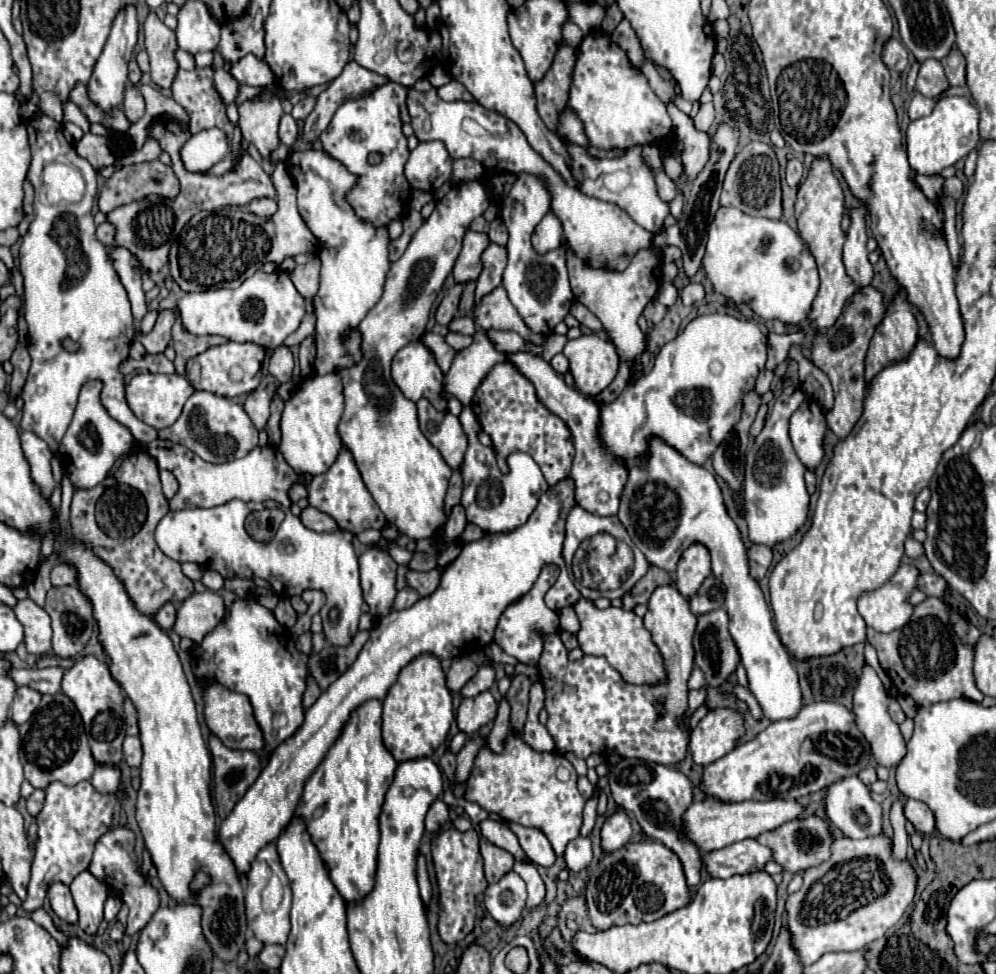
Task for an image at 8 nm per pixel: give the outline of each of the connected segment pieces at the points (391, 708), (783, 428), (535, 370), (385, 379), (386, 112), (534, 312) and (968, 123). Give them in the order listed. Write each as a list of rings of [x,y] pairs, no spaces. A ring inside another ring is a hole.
[[[430,653],[418,655],[400,671],[398,681],[390,687],[382,703],[384,745],[398,763],[414,757],[430,757],[446,739],[450,723],[454,719],[452,693],[446,687],[446,673],[440,659]]]
[[[786,387],[764,423],[764,429],[756,437],[752,449],[746,455],[746,479],[744,479],[744,517],[750,529],[750,541],[762,545],[776,545],[790,539],[808,519],[810,495],[804,487],[806,467],[794,453],[788,437],[788,419],[804,401],[800,387]]]
[[[512,353],[512,355],[508,355],[508,361],[512,361],[518,367],[518,371],[534,383],[540,401],[552,413],[556,413],[572,431],[576,457],[572,463],[570,479],[576,485],[576,503],[594,515],[602,515],[602,517],[616,515],[618,505],[620,505],[622,485],[626,485],[628,471],[618,459],[608,455],[608,451],[602,447],[602,443],[598,439],[598,409],[600,409],[598,403],[582,397],[576,389],[568,387],[564,383],[564,379],[560,379],[556,375],[556,371],[542,357],[534,357],[530,353]]]
[[[458,183],[436,203],[434,213],[412,237],[404,255],[392,263],[382,299],[360,321],[362,359],[348,369],[336,369],[344,385],[344,413],[338,425],[342,445],[352,453],[366,489],[378,503],[384,517],[412,539],[440,537],[436,533],[444,517],[444,495],[452,469],[422,435],[416,403],[406,399],[392,381],[390,365],[394,355],[424,335],[430,307],[454,267],[462,237],[472,219],[490,205],[490,195],[480,183]]]
[[[388,81],[370,95],[342,103],[328,129],[320,135],[324,153],[340,161],[352,175],[358,177],[356,185],[346,193],[346,201],[362,221],[370,221],[374,227],[388,227],[390,221],[402,219],[408,211],[412,189],[404,177],[404,163],[410,151],[406,147],[400,121],[400,105],[406,101],[406,91],[408,89],[404,85]],[[374,151],[382,153],[382,161],[378,165],[368,163],[368,155]]]
[[[516,173],[516,181],[508,191],[506,199],[502,201],[502,219],[508,229],[508,245],[506,245],[508,265],[504,269],[502,285],[512,305],[522,315],[524,323],[532,331],[544,335],[550,335],[554,331],[556,323],[564,319],[574,301],[566,273],[566,253],[562,249],[554,249],[540,255],[536,253],[530,241],[534,227],[548,211],[550,211],[550,189],[546,185],[546,179],[530,173]]]
[[[940,97],[934,111],[928,117],[912,121],[906,131],[906,151],[910,167],[922,175],[934,175],[966,157],[980,143],[978,119],[980,113],[968,97]]]

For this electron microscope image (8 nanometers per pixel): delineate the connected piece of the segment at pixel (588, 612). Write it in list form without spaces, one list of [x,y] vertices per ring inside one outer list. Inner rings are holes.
[[[580,599],[574,605],[574,611],[578,613],[582,625],[576,637],[580,649],[586,655],[606,657],[608,663],[622,675],[622,679],[632,685],[660,685],[668,681],[662,653],[658,653],[658,647],[654,645],[652,635],[644,627],[642,619],[636,617],[632,611],[624,611],[620,607],[596,609],[590,599]]]

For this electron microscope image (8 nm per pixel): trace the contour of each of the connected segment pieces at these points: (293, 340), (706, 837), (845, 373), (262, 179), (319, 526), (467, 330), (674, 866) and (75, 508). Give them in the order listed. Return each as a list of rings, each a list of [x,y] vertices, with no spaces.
[[[306,313],[306,315],[302,317],[302,321],[300,321],[300,327],[298,327],[290,337],[286,337],[284,345],[286,345],[286,347],[300,345],[308,335],[312,335],[312,333],[314,333],[314,323],[316,323],[314,313]]]
[[[706,795],[702,801],[690,805],[690,809],[684,813],[684,835],[692,839],[702,851],[716,851],[726,845],[732,845],[736,841],[748,839],[748,837],[758,837],[764,831],[776,829],[778,825],[796,819],[802,813],[802,805],[798,801],[720,801],[718,797]]]
[[[866,287],[850,299],[844,313],[838,317],[834,327],[828,329],[826,335],[814,337],[812,361],[816,367],[820,367],[830,377],[834,393],[836,393],[834,409],[830,413],[826,413],[826,421],[838,439],[844,439],[862,415],[862,401],[864,401],[864,393],[866,393],[864,357],[866,357],[874,327],[880,323],[884,313],[886,313],[886,305],[882,301],[882,293],[874,287]]]
[[[160,115],[150,123],[148,139],[150,137],[158,137],[158,143],[162,145],[162,149],[172,157],[172,169],[180,181],[178,197],[168,201],[166,197],[150,195],[144,199],[144,207],[142,207],[142,201],[134,201],[134,203],[122,205],[106,215],[108,221],[112,225],[116,225],[116,245],[130,249],[138,257],[138,261],[146,273],[156,273],[162,269],[162,265],[168,261],[168,251],[174,243],[168,239],[176,237],[180,233],[180,229],[190,221],[190,217],[196,215],[198,211],[204,211],[204,209],[210,211],[210,209],[218,209],[218,207],[242,207],[242,205],[248,205],[252,199],[276,195],[270,177],[264,173],[260,163],[256,163],[250,157],[250,153],[244,153],[238,167],[232,173],[226,173],[222,177],[214,177],[210,173],[188,173],[178,155],[180,147],[176,149],[174,141],[188,141],[192,137],[192,133],[168,115]]]
[[[306,507],[306,509],[302,509],[300,521],[302,521],[308,529],[314,529],[314,531],[320,531],[320,533],[322,533],[322,531],[336,531],[336,529],[338,529],[336,521],[334,521],[330,515],[318,511],[316,507]]]
[[[454,317],[454,319],[448,323],[448,331],[462,333],[462,335],[474,335],[476,327],[474,327],[472,317]]]
[[[658,841],[626,843],[622,849],[606,853],[590,873],[584,895],[590,921],[598,931],[606,931],[614,925],[650,923],[692,901],[680,859]]]
[[[140,447],[122,461],[120,469],[114,473],[112,479],[104,479],[100,485],[96,485],[92,489],[76,489],[74,497],[72,497],[72,505],[70,505],[72,535],[76,539],[84,541],[86,545],[90,545],[94,549],[94,553],[98,557],[102,557],[114,569],[118,579],[126,585],[126,591],[134,599],[136,607],[146,615],[154,615],[168,601],[174,605],[180,605],[182,599],[186,599],[194,591],[192,581],[188,577],[184,581],[180,563],[166,557],[154,541],[154,529],[166,513],[168,513],[168,501],[162,495],[158,467],[156,467],[154,459]]]

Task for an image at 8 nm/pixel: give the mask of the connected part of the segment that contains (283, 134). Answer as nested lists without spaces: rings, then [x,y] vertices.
[[[284,115],[280,119],[280,141],[290,147],[296,141],[296,137],[298,137],[298,125],[296,125],[296,121],[290,115]]]

